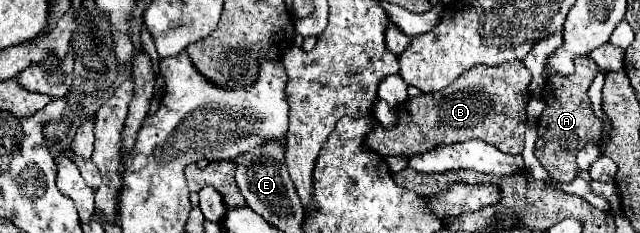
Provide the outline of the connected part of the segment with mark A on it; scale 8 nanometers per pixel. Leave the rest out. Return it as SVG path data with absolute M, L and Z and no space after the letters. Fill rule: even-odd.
M577 57L575 71L569 77L561 77L559 73L549 73L545 77L545 109L539 117L537 125L537 143L535 157L547 169L547 173L559 183L571 183L577 177L577 153L585 145L601 145L601 119L593 113L587 89L593 83L599 67L589 57Z

